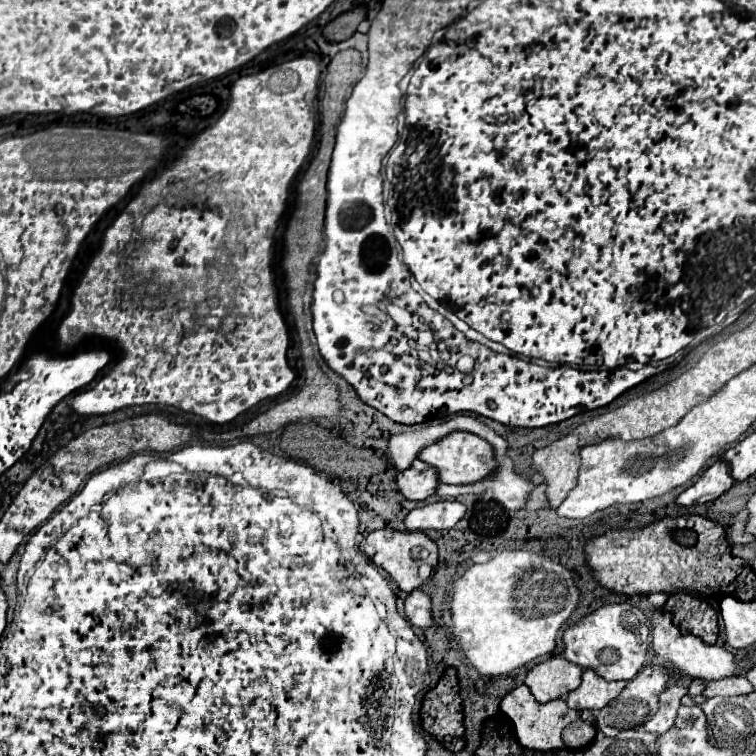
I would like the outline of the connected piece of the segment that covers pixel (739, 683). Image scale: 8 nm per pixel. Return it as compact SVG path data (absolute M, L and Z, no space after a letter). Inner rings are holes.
M735 675L735 677L727 677L723 681L709 681L709 683L705 683L703 695L705 697L715 697L715 695L733 697L733 695L747 695L751 691L753 691L753 687L747 681L747 677Z

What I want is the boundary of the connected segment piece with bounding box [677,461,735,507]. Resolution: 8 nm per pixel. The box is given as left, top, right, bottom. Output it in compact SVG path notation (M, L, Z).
M717 461L715 465L711 465L697 483L693 483L691 487L687 487L679 497L677 503L679 505L697 505L697 503L707 503L707 501L715 501L717 497L721 497L731 485L733 485L733 477L729 473L729 465L725 461Z

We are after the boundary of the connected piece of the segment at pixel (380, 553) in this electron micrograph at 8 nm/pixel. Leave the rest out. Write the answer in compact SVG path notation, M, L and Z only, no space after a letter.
M379 529L365 537L365 541L361 543L363 553L365 553L365 545L375 547L375 555L371 555L369 559L377 567L387 571L391 575L391 579L399 585L399 589L405 593L411 593L413 589L417 589L419 585L425 583L425 579L419 577L421 565L431 565L431 567L437 565L437 545L421 531L409 533L409 531L395 531L395 529Z

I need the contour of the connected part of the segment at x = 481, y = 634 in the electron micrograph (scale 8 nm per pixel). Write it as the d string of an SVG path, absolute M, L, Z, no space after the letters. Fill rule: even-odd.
M501 551L483 565L469 565L453 583L451 635L479 675L507 675L553 653L555 637L577 599L573 577L563 565L529 551Z

